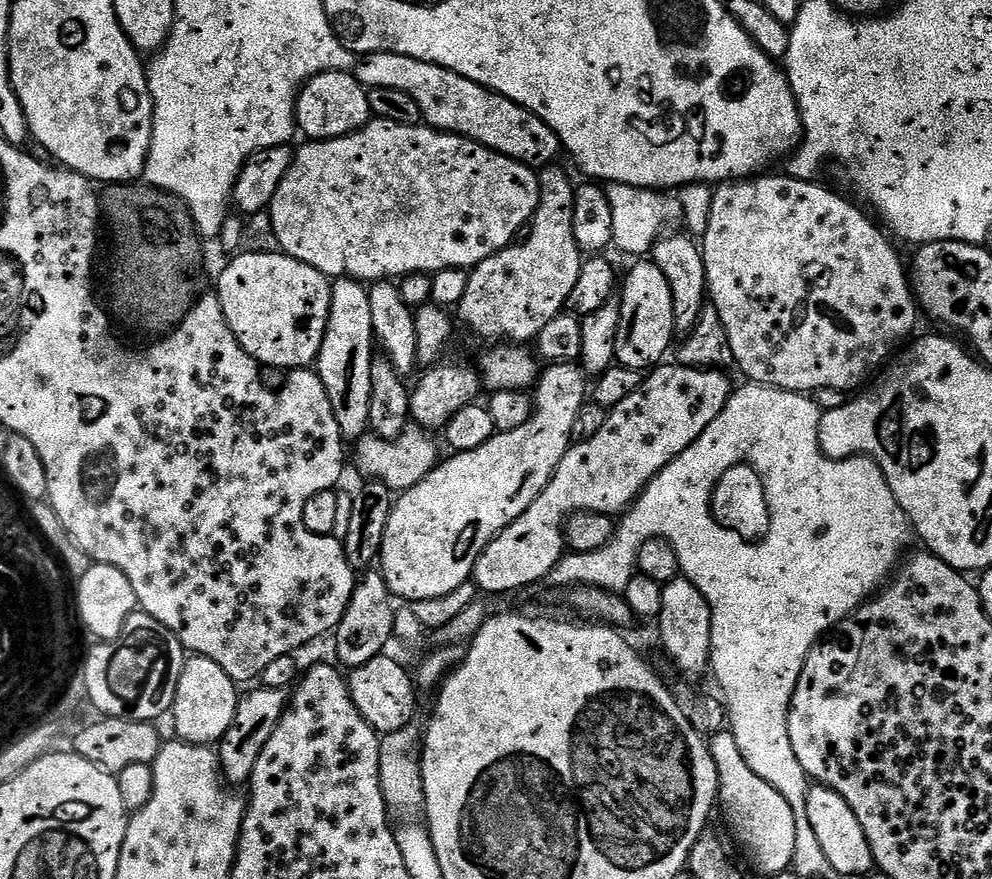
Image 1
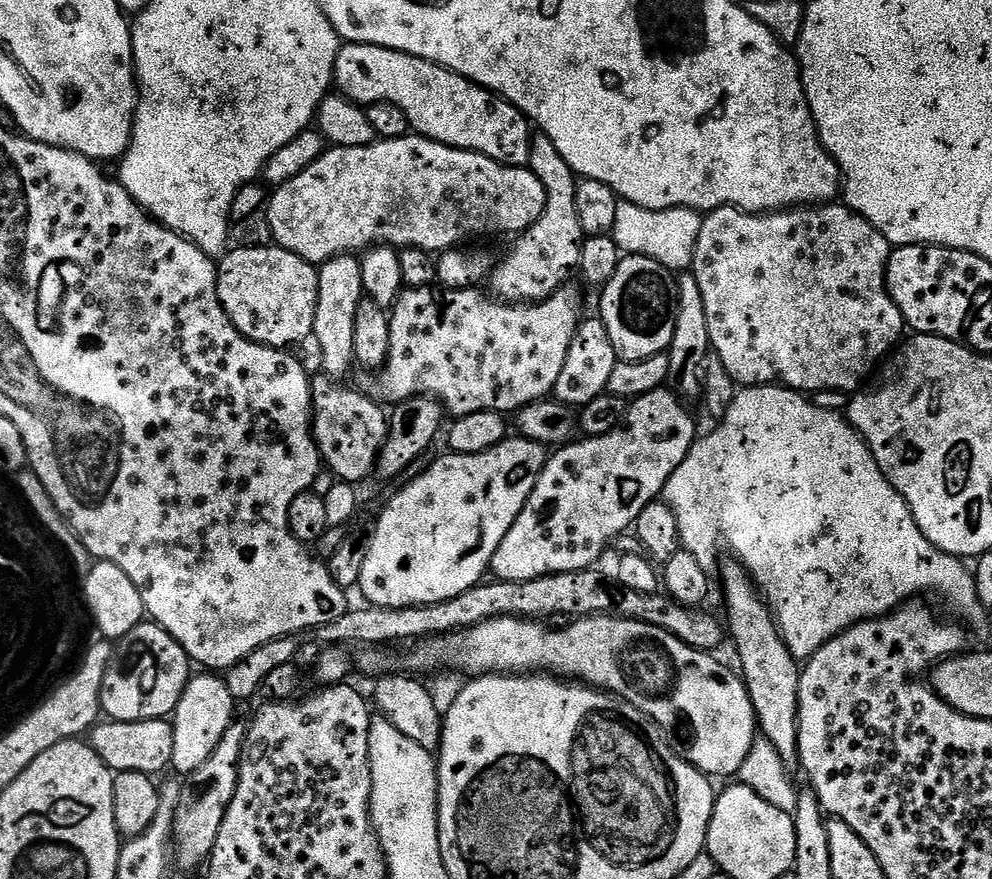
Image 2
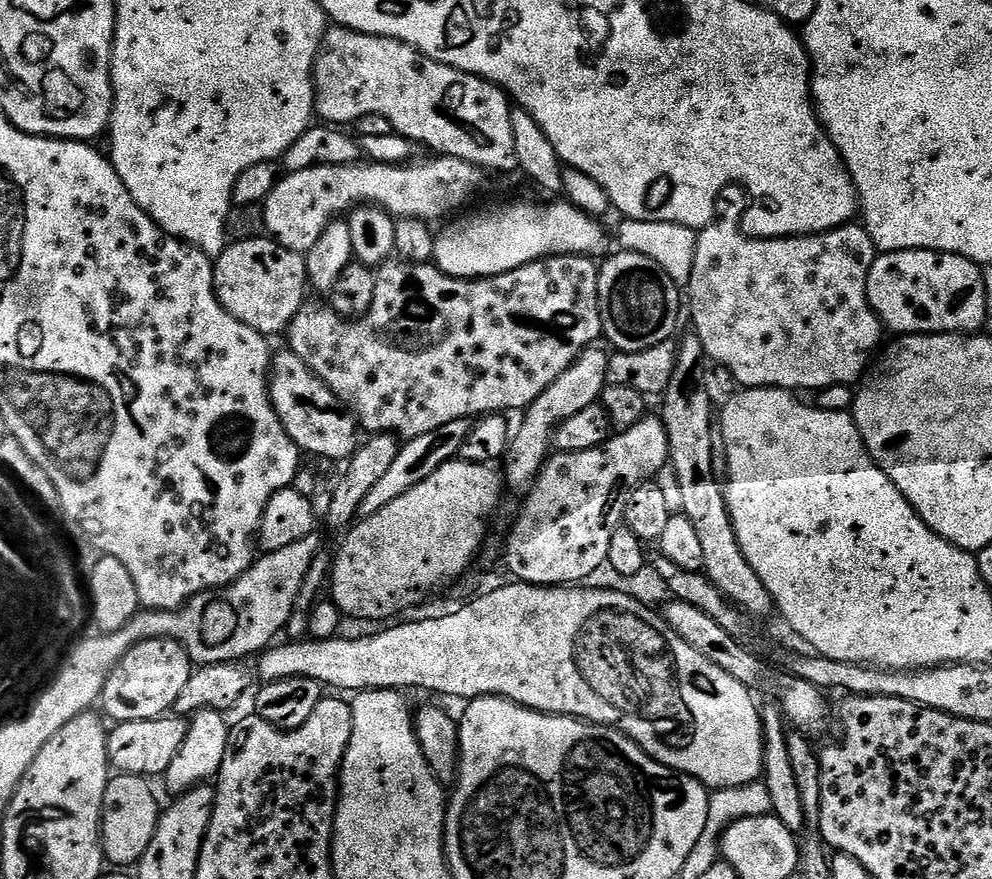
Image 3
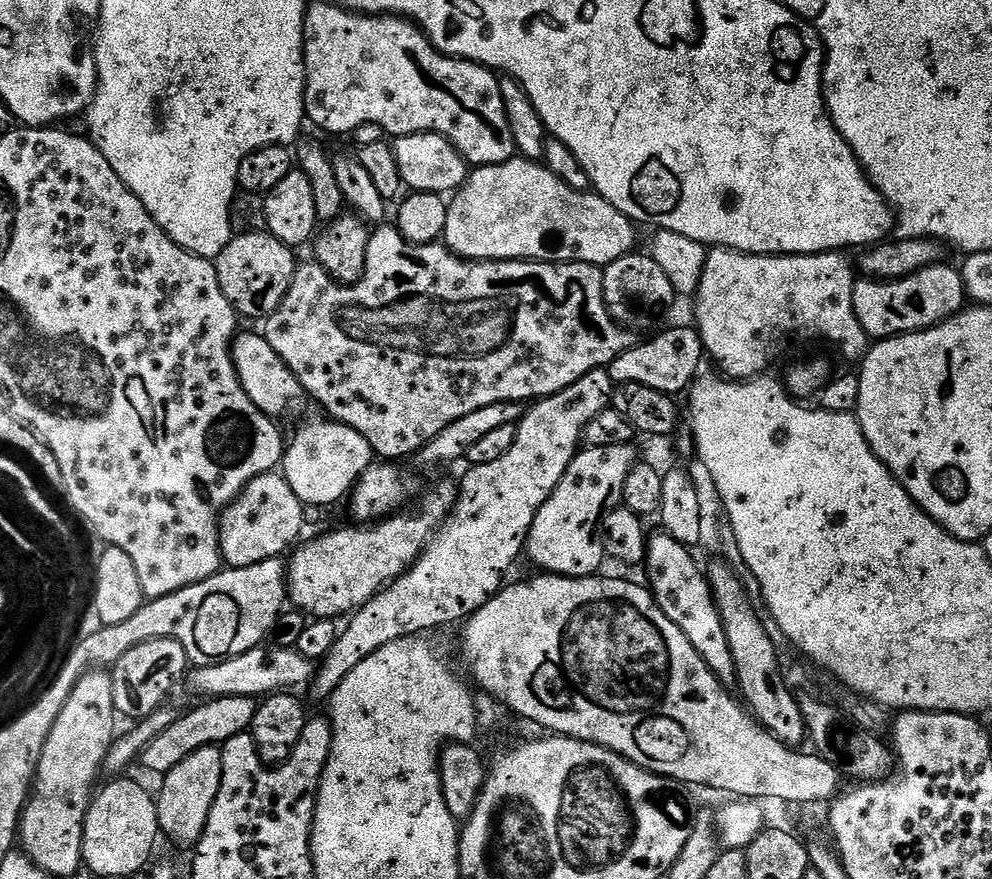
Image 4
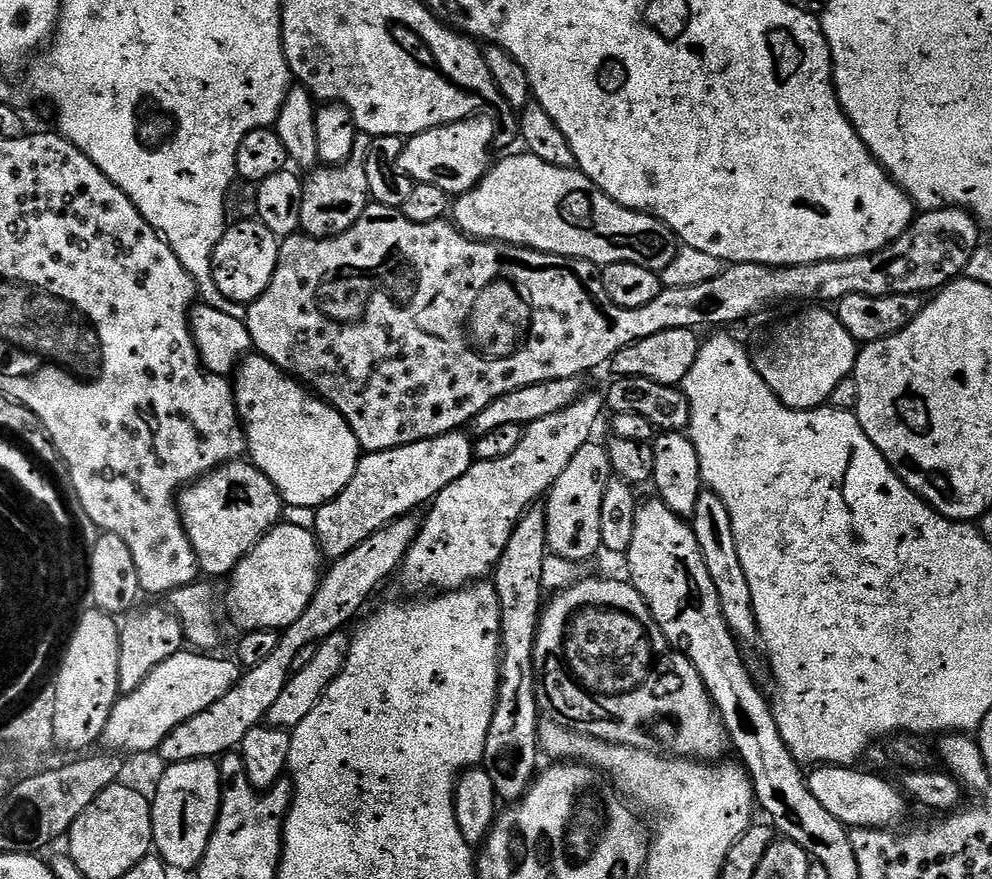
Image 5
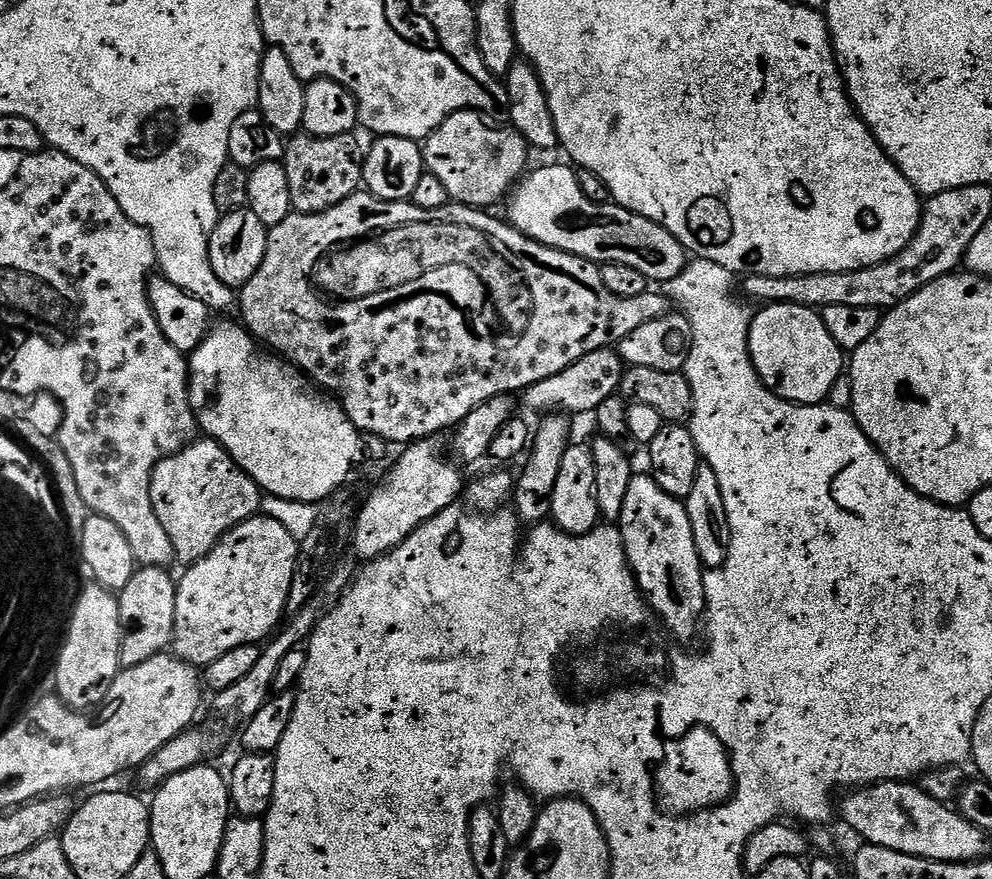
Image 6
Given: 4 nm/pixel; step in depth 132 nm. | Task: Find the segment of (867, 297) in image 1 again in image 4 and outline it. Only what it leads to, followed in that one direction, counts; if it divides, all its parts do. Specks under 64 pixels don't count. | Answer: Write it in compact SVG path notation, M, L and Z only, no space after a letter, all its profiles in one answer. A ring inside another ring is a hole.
M712 248L709 251L700 281L694 285L696 292L696 321L694 327L700 334L700 341L704 344L705 353L709 357L720 363L720 368L725 377L733 380L746 380L756 378L761 375L760 372L791 340L829 340L832 344L840 347L840 352L848 360L859 361L861 357L867 353L870 347L870 337L862 330L862 322L858 322L858 318L854 314L854 294L852 286L854 283L854 275L852 276L852 268L854 272L854 264L847 260L843 251L835 252L815 252L809 256L752 256L748 252L734 252L730 248Z

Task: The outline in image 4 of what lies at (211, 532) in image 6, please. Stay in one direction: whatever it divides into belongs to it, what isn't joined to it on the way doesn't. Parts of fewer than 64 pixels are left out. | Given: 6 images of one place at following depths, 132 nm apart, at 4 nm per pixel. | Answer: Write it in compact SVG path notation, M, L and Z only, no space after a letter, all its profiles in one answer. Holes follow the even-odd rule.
M273 470L254 478L220 514L221 561L227 567L241 568L283 557L283 552L287 553L301 539L300 531L305 531L304 507L294 490L290 490L287 478L279 471Z

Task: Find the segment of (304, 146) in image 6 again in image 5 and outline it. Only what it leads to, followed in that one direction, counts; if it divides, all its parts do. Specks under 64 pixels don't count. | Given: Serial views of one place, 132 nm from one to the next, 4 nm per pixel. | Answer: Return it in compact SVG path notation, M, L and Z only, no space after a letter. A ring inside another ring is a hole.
M357 135L354 150L345 164L317 166L307 173L302 190L300 232L316 240L328 240L342 234L362 218L370 203L370 182L366 178L366 162L373 137Z

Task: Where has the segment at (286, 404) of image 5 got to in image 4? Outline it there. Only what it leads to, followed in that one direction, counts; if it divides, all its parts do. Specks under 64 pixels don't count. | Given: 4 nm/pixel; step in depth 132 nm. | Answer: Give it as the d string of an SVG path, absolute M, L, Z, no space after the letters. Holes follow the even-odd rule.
M323 418L317 424L308 424L296 432L296 437L284 449L282 475L287 478L290 490L304 504L327 506L342 496L347 497L369 465L374 453L370 442L345 424L337 424L331 418Z

